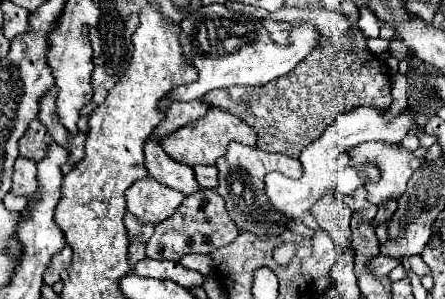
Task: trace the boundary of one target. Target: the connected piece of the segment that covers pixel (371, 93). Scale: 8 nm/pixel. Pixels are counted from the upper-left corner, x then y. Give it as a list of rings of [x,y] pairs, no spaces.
[[[359,16],[349,20],[347,32],[327,38],[319,38],[319,46],[291,70],[291,74],[285,74],[283,78],[277,78],[275,82],[269,82],[267,86],[231,86],[223,90],[211,90],[203,96],[203,102],[207,102],[211,108],[227,110],[247,122],[255,132],[257,132],[257,146],[263,148],[265,152],[279,152],[291,158],[299,158],[301,150],[311,144],[315,138],[323,134],[323,130],[335,122],[335,118],[347,110],[353,110],[357,106],[379,106],[379,108],[389,108],[391,106],[391,74],[387,64],[373,56],[371,50],[367,48],[367,38],[357,26]]]

